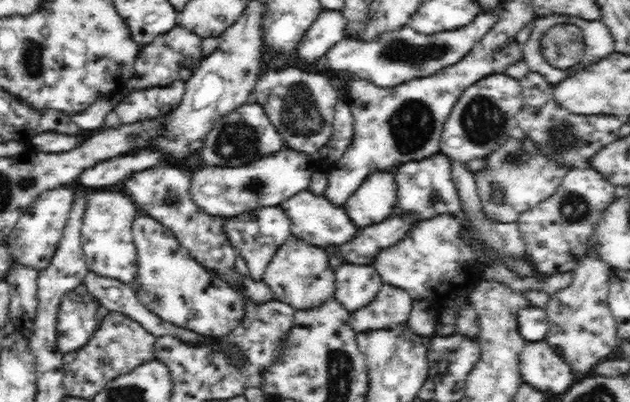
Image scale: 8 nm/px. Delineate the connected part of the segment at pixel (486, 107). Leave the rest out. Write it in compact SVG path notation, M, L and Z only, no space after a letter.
M492 72L469 84L460 93L444 124L439 141L441 153L464 163L471 159L485 159L495 153L507 138L517 133L516 116L523 108L521 89L519 80L503 72Z

